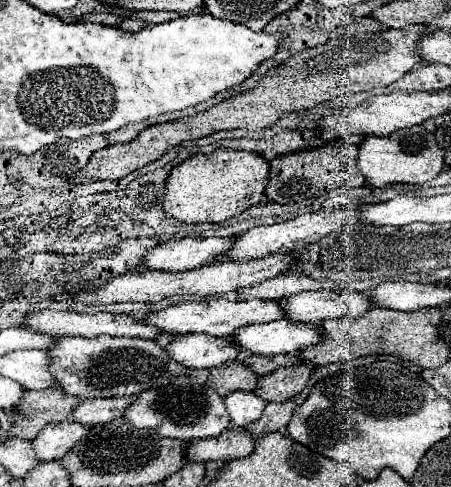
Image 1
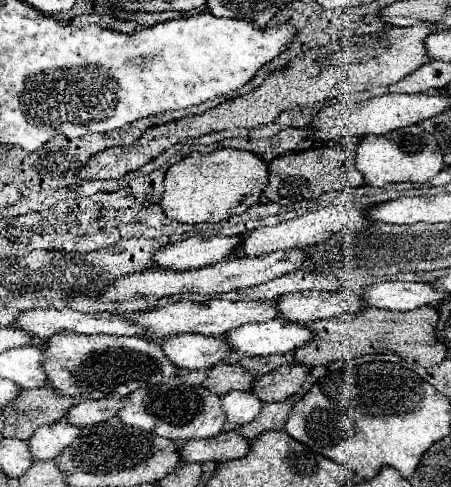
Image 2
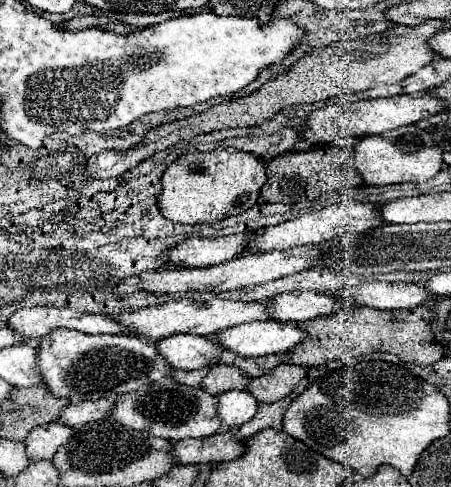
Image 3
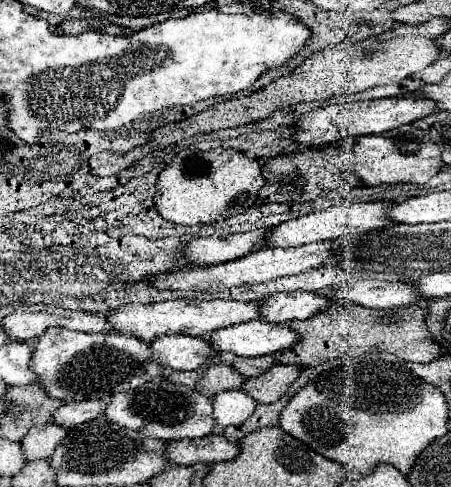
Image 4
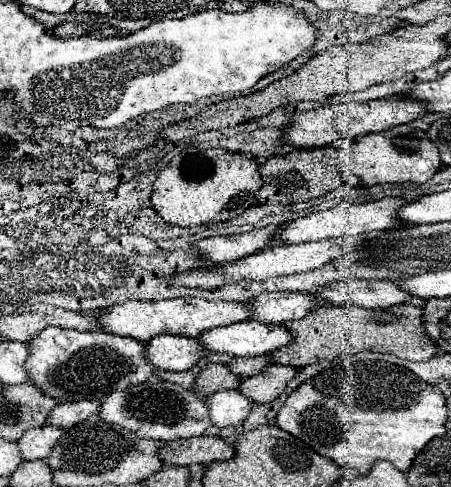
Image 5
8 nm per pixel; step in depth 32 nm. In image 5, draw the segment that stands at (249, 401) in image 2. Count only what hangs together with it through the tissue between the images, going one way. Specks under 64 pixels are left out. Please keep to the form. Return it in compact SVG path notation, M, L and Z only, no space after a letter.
M220 390L206 398L206 406L212 424L224 428L242 422L250 412L252 402L248 402L248 398L238 390Z

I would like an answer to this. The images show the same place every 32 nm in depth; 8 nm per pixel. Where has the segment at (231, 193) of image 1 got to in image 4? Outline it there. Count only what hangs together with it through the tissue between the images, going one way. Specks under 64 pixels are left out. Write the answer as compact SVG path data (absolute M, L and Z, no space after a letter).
M182 150L160 172L156 182L154 206L164 220L196 226L228 220L230 216L246 212L254 202L258 190L264 186L260 164L236 150Z

